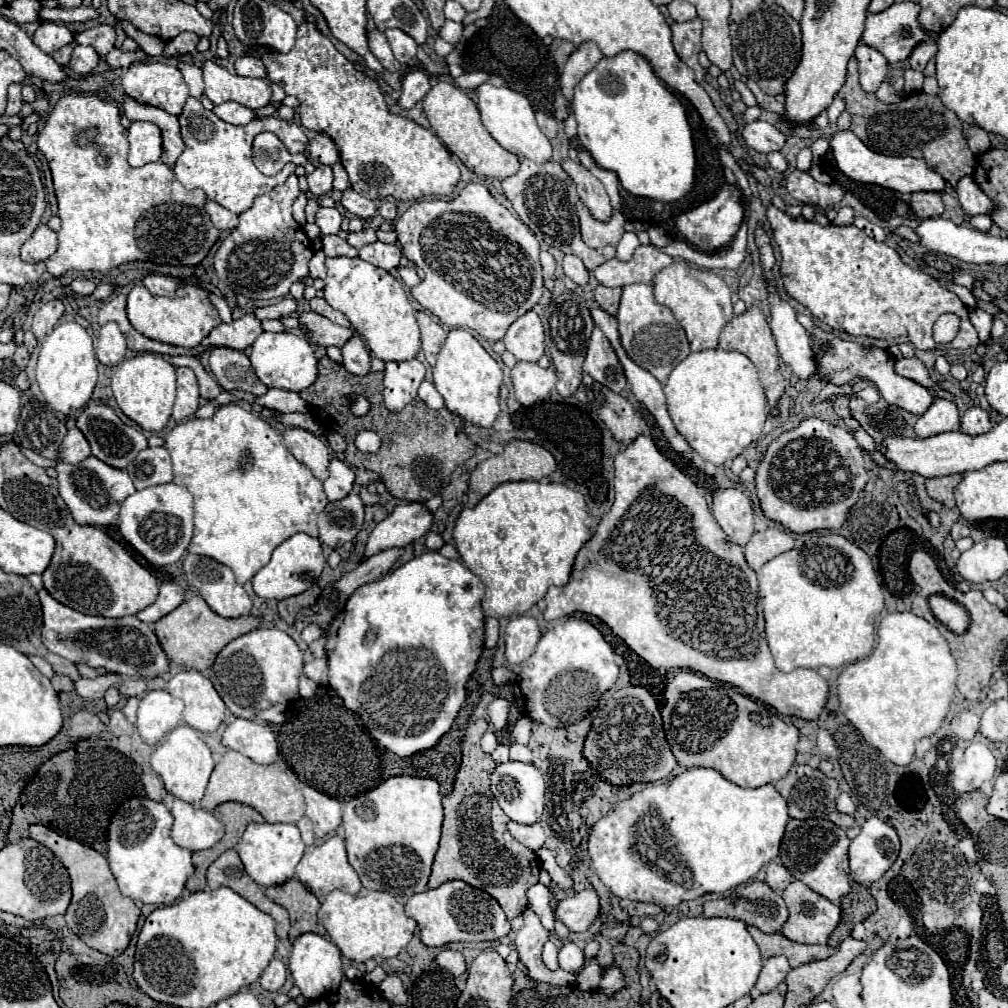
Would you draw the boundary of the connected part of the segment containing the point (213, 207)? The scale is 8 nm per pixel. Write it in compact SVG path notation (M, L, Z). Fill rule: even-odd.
M212 200L206 202L206 212L210 214L212 224L214 224L218 230L232 230L232 228L236 228L236 224L238 224L238 216L236 216L234 212L226 210L224 206L220 206L220 204L212 202Z

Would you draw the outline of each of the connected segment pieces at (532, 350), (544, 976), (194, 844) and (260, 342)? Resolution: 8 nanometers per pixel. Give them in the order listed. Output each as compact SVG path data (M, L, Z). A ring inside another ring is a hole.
M528 310L520 316L504 336L506 350L516 356L516 360L538 362L544 354L544 328L540 316L534 310Z
M526 908L524 910L524 926L516 932L514 936L514 944L516 950L520 954L522 964L528 968L528 976L532 980L540 980L540 982L548 982L554 986L562 986L562 984L574 984L576 976L566 974L566 972L550 972L544 962L542 962L542 952L546 940L548 940L548 930L540 924L538 916Z
M178 798L170 812L174 816L172 840L190 852L208 850L224 836L224 824L212 812Z
M262 332L252 346L250 360L252 360L252 366L258 374L258 378L268 388L300 392L300 390L312 386L316 382L316 376L318 376L318 358L314 354L312 344L306 338L296 336L292 332L282 332L282 334Z

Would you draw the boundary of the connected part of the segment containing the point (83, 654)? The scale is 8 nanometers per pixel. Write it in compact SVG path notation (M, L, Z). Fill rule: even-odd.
M44 588L38 590L40 604L42 604L42 642L44 646L62 656L70 662L78 664L84 662L92 668L106 668L110 672L126 674L130 678L158 678L164 672L168 672L170 660L166 658L154 626L140 622L136 616L124 616L124 618L104 618L104 616L86 616L80 614L58 600L54 600Z

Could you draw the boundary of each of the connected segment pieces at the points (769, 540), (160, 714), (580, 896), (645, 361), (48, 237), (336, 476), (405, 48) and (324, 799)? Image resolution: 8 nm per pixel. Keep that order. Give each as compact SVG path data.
M768 528L764 532L756 532L750 538L750 542L744 546L744 554L746 554L746 562L750 564L750 568L758 572L768 560L792 550L794 546L796 546L794 538L788 530Z
M150 690L140 700L136 728L146 744L160 742L182 720L184 704L166 690Z
M592 890L576 892L562 898L554 910L554 918L568 926L570 932L586 932L600 914L598 896Z
M634 282L624 286L622 302L618 310L618 322L620 322L620 340L626 348L628 356L642 368L646 368L650 374L654 374L660 384L664 384L670 376L670 372L690 354L690 346L684 334L684 328L678 324L670 308L658 304L654 300L654 288L652 284Z
M46 224L38 226L28 242L22 246L22 260L24 262L38 262L46 260L56 252L56 232L50 230Z
M338 458L330 460L330 468L328 470L330 470L330 476L324 482L324 492L326 492L330 502L342 500L344 496L348 496L352 492L354 472L352 472L352 468L346 462L342 462Z
M392 28L392 30L384 30L384 36L388 38L390 48L392 48L392 52L394 52L398 62L406 64L406 62L410 62L416 56L418 46L406 32L402 32L398 28Z
M308 784L302 792L306 798L306 816L314 824L316 838L332 834L342 824L342 802Z

